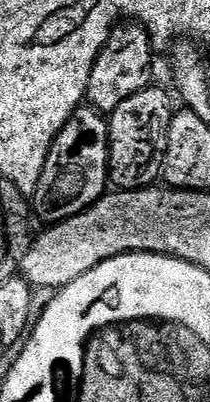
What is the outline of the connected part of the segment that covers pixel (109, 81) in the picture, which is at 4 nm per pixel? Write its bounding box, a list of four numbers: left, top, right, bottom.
[86,23,152,115]

